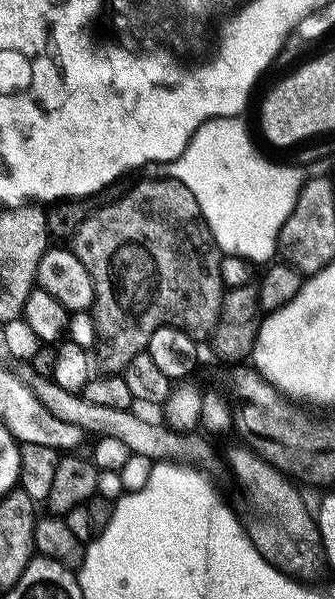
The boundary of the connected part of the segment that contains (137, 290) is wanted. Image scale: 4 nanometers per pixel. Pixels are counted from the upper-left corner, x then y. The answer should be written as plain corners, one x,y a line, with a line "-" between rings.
164,176
153,178
150,182
141,182
138,186
133,186
126,192
122,198
117,198
114,202
109,202
106,206
98,205
93,213
87,216
87,220
83,220
83,224
79,224
79,228
73,233
71,239
71,249
75,256
79,256
79,260
83,260
83,268
87,268
93,277
95,284
96,300
93,302
92,316
94,320
94,328
97,330
97,338
95,345
95,354
106,371
124,372
127,364
131,364
131,360
135,360
135,356
146,353
149,349
149,341
151,340
151,332
157,331
158,328
164,326
174,326
183,332
187,332
187,336
198,340
208,339
213,333
213,329
217,326
217,321
221,315
221,305
225,299
226,287
223,284
223,276
219,276
219,264
223,257
221,250
213,243
213,237
209,231
209,226
205,223
205,219
201,216
201,209
195,200
195,196
191,196
191,192
187,192
185,186
180,186
178,182
172,181

